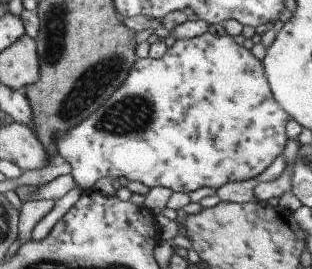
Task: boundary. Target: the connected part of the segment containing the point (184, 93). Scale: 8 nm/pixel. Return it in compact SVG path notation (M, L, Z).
M209 32L196 36L192 39L176 40L172 47L160 59L142 58L130 74L128 81L109 99L108 102L83 121L77 128L67 132L58 132L55 143L58 146L61 159L68 161L72 165L72 175L76 184L85 191L94 190L94 185L102 177L113 179L126 177L129 181L140 181L150 188L168 188L173 192L184 192L189 194L200 188L209 188L216 191L227 183L243 182L253 180L268 169L268 166L285 151L287 141L285 125L290 119L284 108L274 99L270 84L266 79L263 62L254 57L252 51L234 41L232 36L226 35L218 37Z

